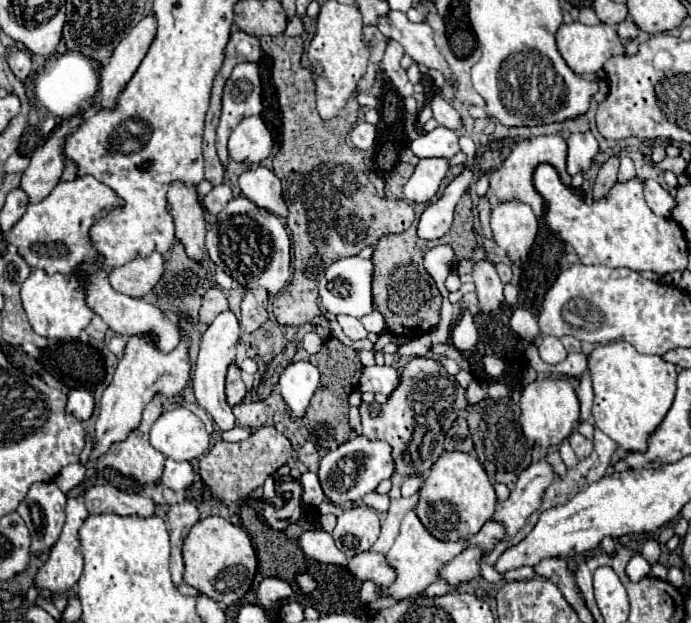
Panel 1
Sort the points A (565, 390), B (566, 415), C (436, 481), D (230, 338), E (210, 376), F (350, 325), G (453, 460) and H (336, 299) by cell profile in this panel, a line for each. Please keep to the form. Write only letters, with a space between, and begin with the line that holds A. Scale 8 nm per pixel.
A B
C G
D E
F
H

